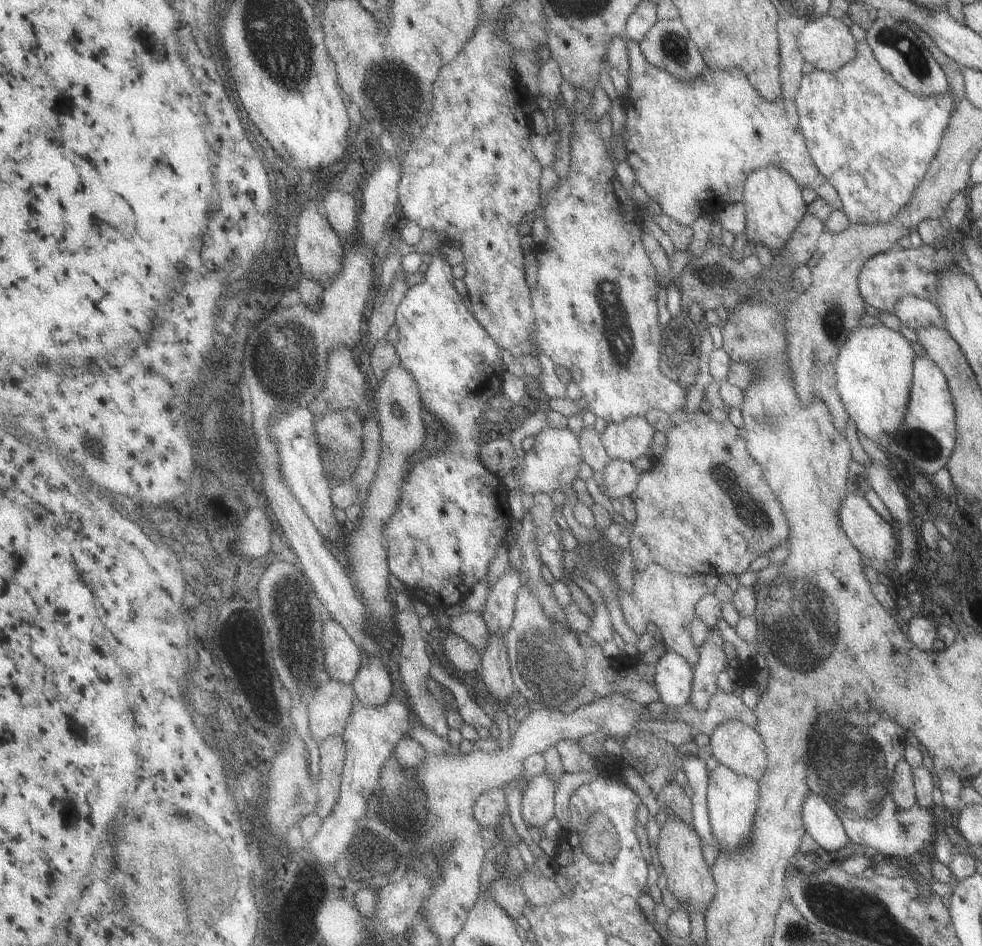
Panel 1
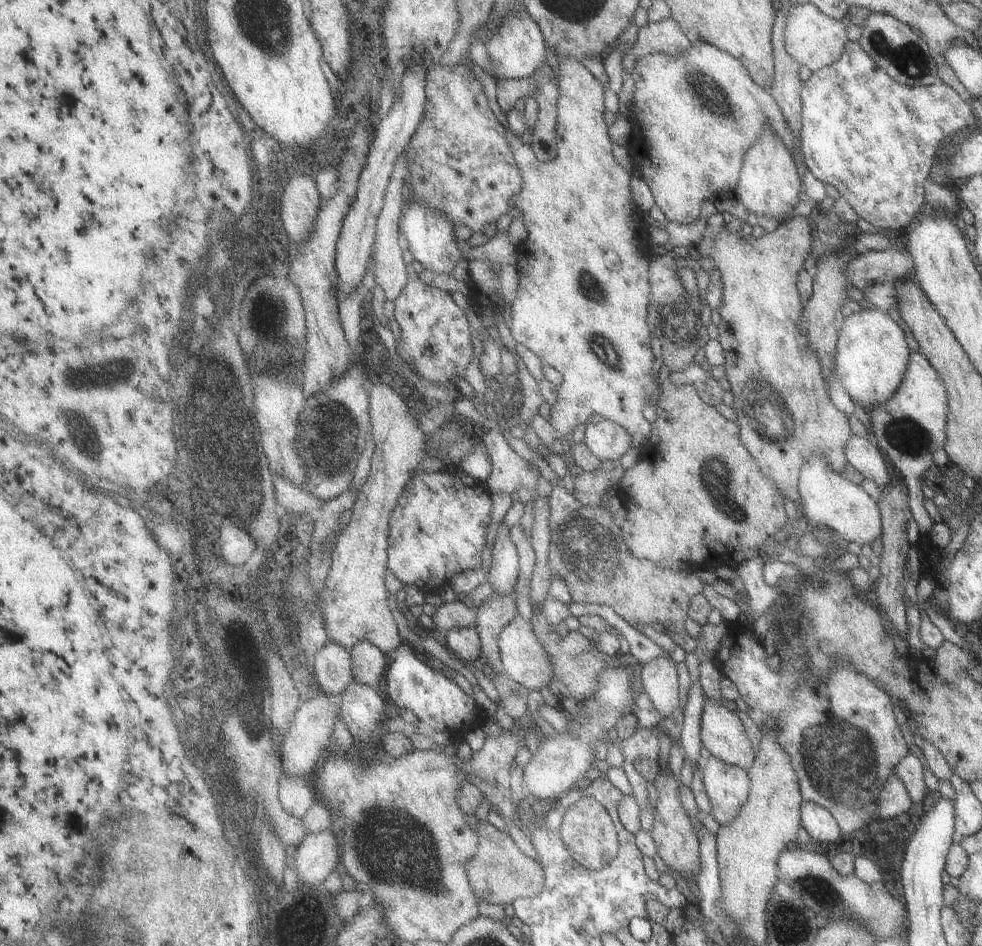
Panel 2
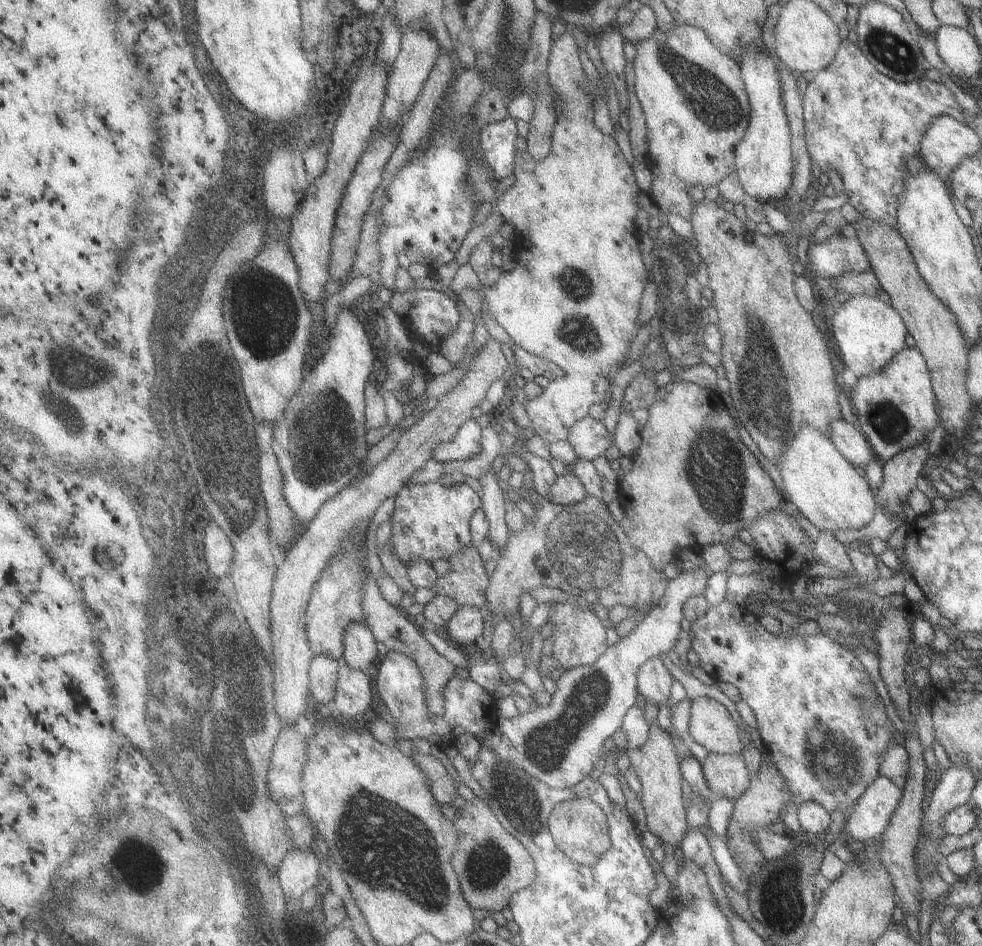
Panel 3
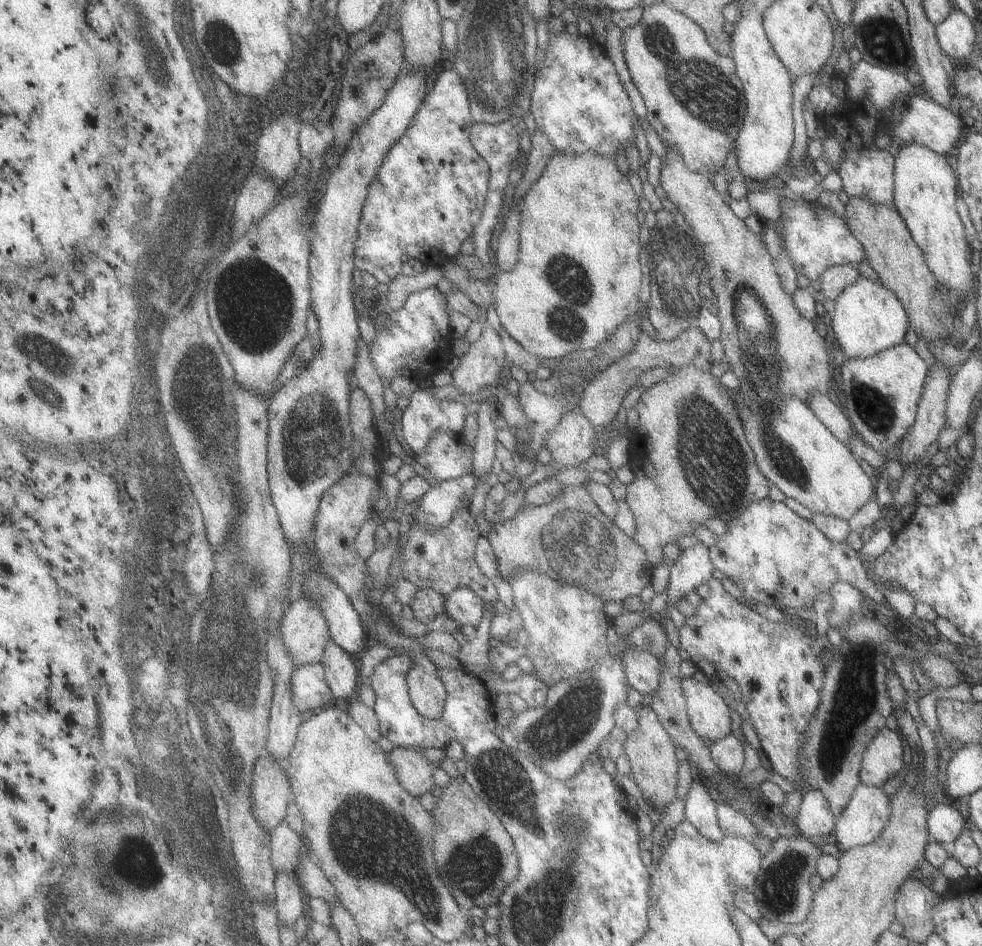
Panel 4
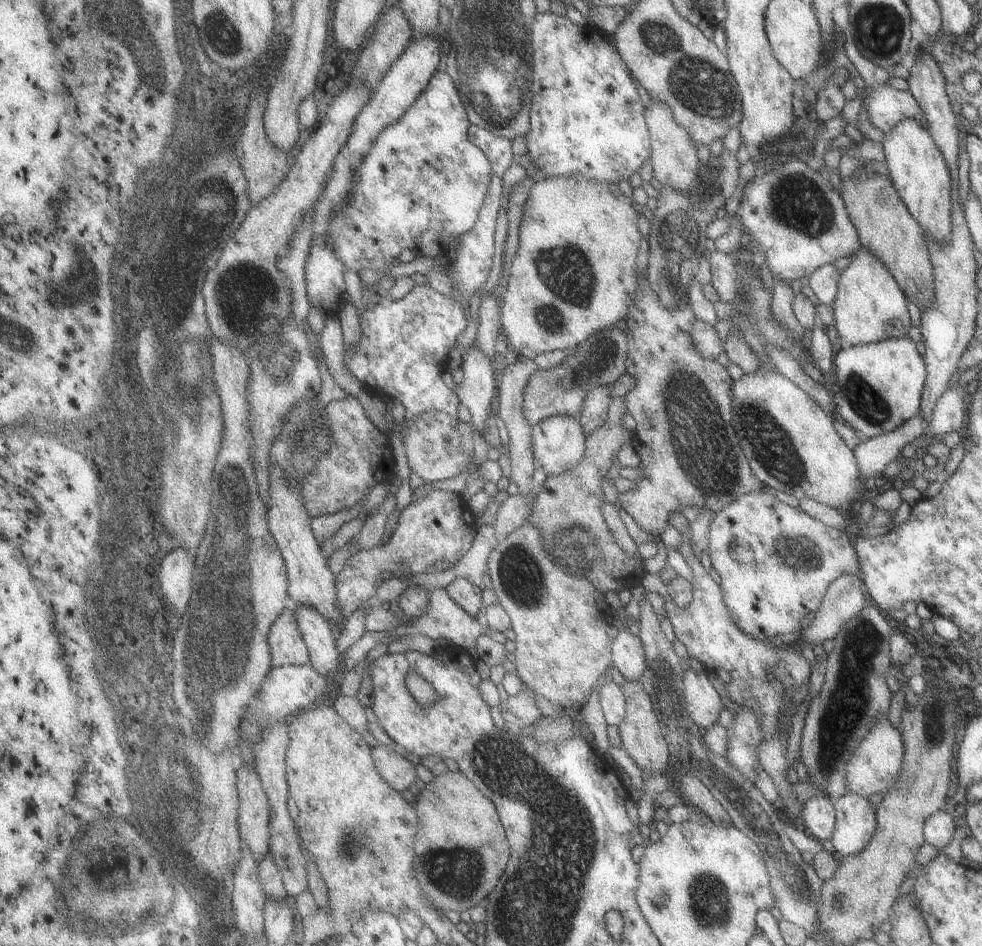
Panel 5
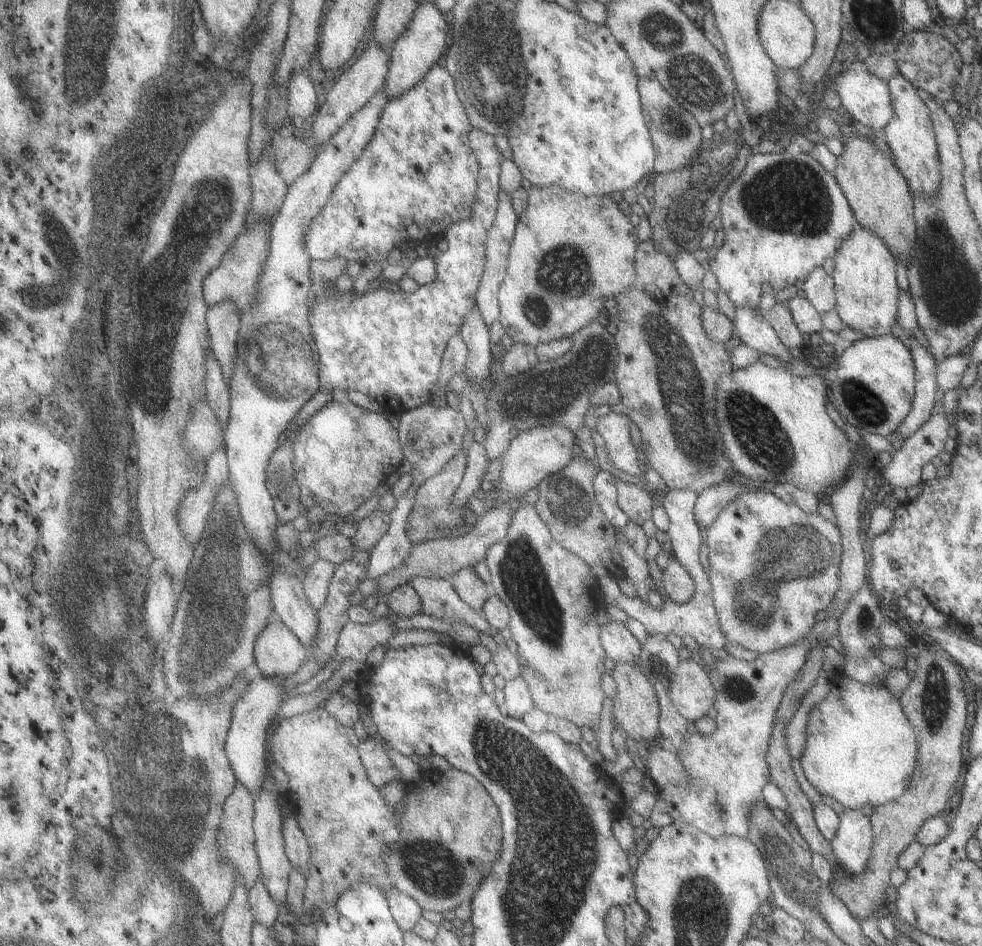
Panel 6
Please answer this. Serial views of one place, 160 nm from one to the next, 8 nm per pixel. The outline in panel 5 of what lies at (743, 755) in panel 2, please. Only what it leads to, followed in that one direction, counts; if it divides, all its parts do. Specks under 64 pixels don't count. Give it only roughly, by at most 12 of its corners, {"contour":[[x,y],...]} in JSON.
{"contour":[[706,670],[684,672],[691,718],[705,730],[726,706]]}

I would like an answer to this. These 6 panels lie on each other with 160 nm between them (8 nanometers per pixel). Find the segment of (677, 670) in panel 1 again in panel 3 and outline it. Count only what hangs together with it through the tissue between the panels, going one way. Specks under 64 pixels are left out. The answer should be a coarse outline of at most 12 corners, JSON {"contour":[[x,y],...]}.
{"contour":[[651,657],[638,672],[638,689],[661,705],[671,698],[674,670]]}

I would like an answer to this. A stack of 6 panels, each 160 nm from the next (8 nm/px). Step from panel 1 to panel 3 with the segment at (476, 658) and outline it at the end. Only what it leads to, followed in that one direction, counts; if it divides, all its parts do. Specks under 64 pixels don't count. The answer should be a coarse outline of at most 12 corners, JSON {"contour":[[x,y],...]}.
{"contour":[[460,605],[445,626],[459,647],[485,632],[483,609]]}

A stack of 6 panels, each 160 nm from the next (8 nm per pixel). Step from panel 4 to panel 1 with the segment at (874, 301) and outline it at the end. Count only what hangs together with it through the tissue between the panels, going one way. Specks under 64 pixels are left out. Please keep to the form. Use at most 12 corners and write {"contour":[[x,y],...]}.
{"contour":[[855,326],[836,389],[880,448],[905,414],[915,356],[903,333]]}

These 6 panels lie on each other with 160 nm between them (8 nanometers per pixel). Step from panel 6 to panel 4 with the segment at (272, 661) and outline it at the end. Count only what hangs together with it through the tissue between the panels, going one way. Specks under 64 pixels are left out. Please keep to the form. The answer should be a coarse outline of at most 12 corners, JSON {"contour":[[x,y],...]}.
{"contour":[[320,604],[286,608],[280,633],[297,666],[321,663],[332,640]]}

